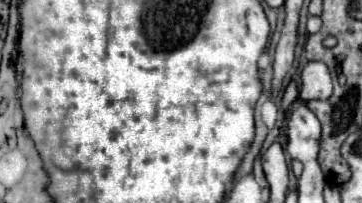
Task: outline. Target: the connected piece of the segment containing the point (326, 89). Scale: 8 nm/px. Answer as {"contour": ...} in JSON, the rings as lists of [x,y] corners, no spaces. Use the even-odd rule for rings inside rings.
{"contour":[[[307,63],[301,73],[301,99],[327,99],[331,95],[331,75],[325,63]]]}

